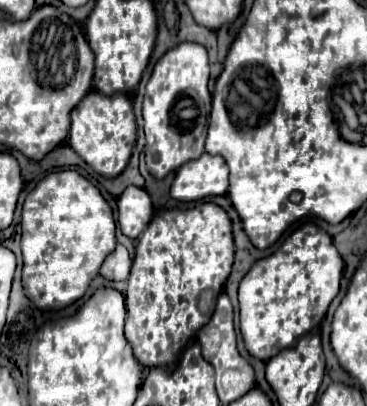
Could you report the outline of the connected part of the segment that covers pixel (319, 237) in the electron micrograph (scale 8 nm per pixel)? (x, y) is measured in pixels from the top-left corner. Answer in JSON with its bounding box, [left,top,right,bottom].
[238,223,344,361]

